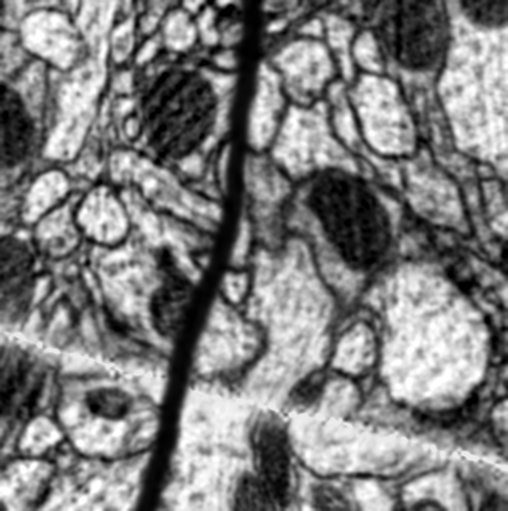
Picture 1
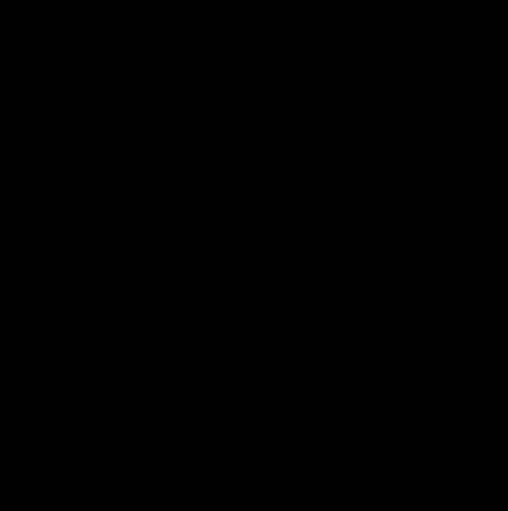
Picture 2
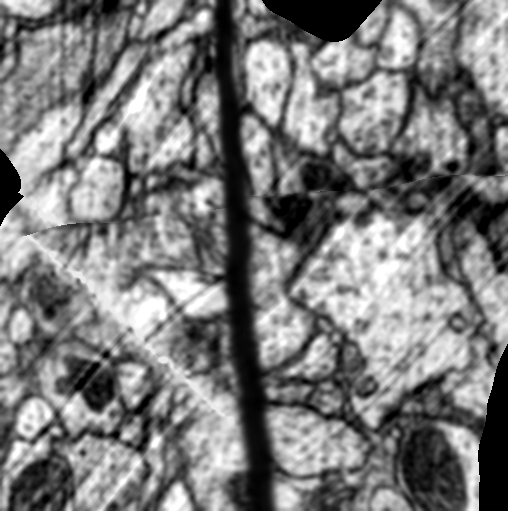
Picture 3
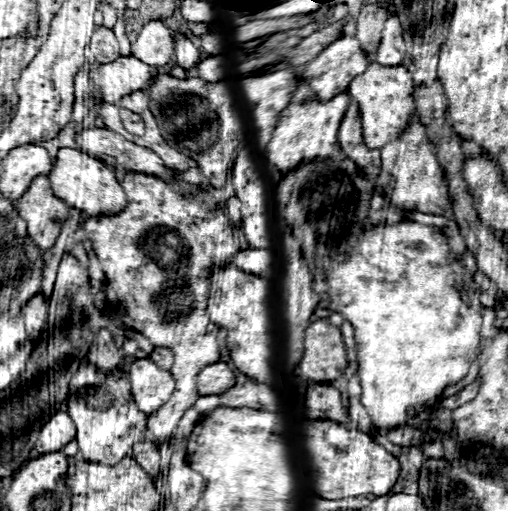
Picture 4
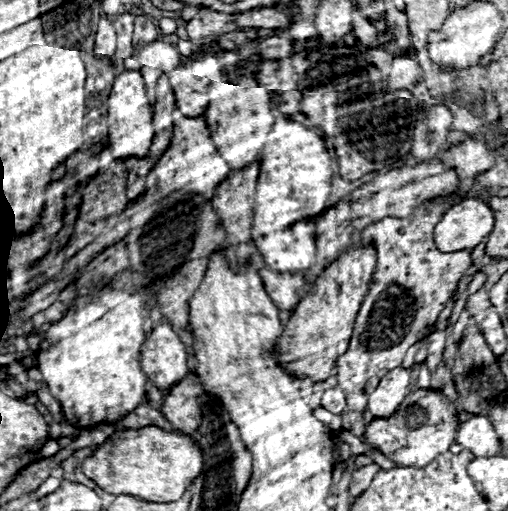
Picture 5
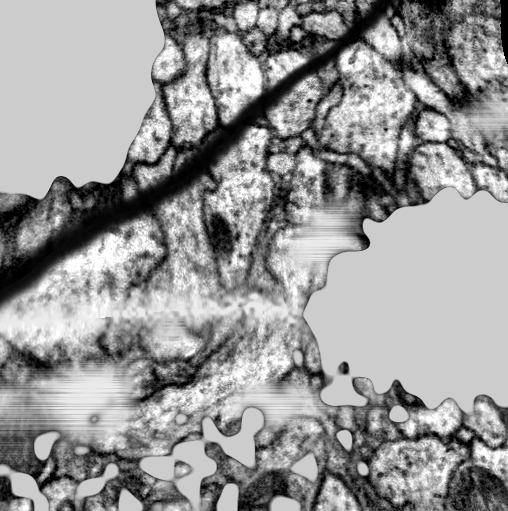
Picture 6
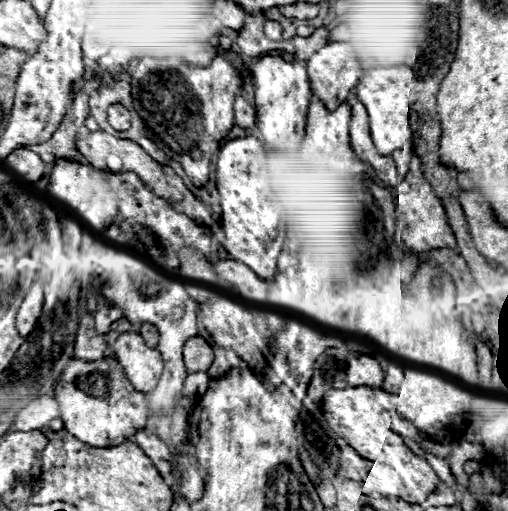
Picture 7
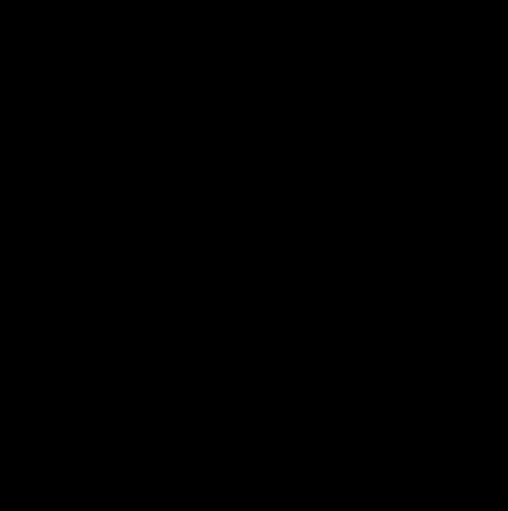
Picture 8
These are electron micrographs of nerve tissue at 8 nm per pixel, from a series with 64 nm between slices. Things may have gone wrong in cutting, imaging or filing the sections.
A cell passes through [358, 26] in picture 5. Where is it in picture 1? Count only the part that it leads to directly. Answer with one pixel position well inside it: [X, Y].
[149, 51]

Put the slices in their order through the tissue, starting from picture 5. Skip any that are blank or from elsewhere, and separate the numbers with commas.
5, 1, 7, 4, 3, 6

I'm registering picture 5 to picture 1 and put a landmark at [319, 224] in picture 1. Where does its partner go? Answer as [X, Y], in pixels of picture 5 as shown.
[199, 231]

